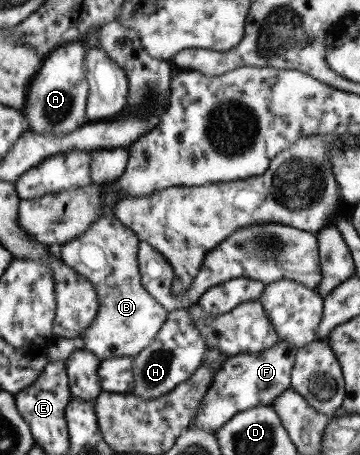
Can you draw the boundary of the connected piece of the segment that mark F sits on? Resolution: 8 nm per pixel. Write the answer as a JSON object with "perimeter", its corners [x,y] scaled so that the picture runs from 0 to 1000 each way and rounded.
{"perimeter":[[[775,745],[747,767],[700,778],[675,774],[633,785],[614,813],[594,824],[592,844],[561,877],[561,890],[550,897],[533,927],[536,936],[597,952],[658,908],[703,895],[756,890],[761,877],[806,855],[806,826],[825,769],[825,763],[797,747]]]}

